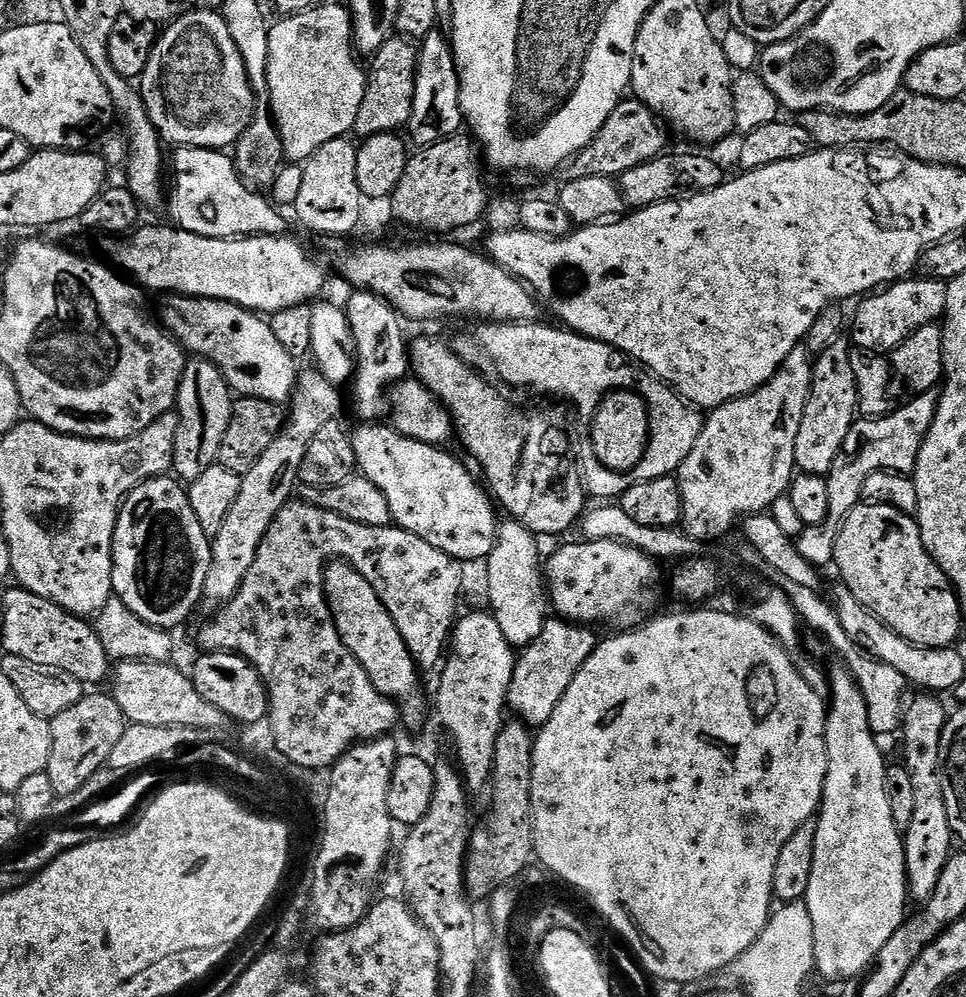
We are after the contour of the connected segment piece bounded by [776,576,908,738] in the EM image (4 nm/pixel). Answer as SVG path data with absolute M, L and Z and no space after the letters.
M777 577L776 586L781 589L787 596L788 600L793 604L799 619L806 623L816 632L827 636L833 648L841 652L843 660L841 660L851 675L855 678L856 684L863 692L866 698L867 718L869 719L870 728L877 737L884 736L899 731L903 721L903 709L906 702L905 690L908 690L908 683L898 670L894 670L892 666L887 666L880 659L874 659L869 656L864 649L850 641L850 638L844 632L842 624L836 614L834 606L825 598L820 596L820 592L815 588L799 585L789 579Z

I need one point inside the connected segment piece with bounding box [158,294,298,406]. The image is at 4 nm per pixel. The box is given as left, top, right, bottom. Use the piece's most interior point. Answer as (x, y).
(240, 342)

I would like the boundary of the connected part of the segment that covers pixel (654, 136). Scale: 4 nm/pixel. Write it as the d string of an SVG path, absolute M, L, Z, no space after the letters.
M625 98L612 111L610 118L606 118L596 137L577 156L563 165L563 179L570 181L599 176L619 178L626 170L634 170L634 166L642 166L665 151L663 131L665 129L661 121L642 101Z

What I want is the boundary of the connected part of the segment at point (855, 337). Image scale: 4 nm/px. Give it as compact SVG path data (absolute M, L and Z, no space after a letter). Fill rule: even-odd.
M905 278L897 280L859 301L856 313L850 316L850 340L860 350L891 350L896 348L914 330L927 324L937 323L944 315L947 283L935 278ZM885 348L885 349L884 349Z

